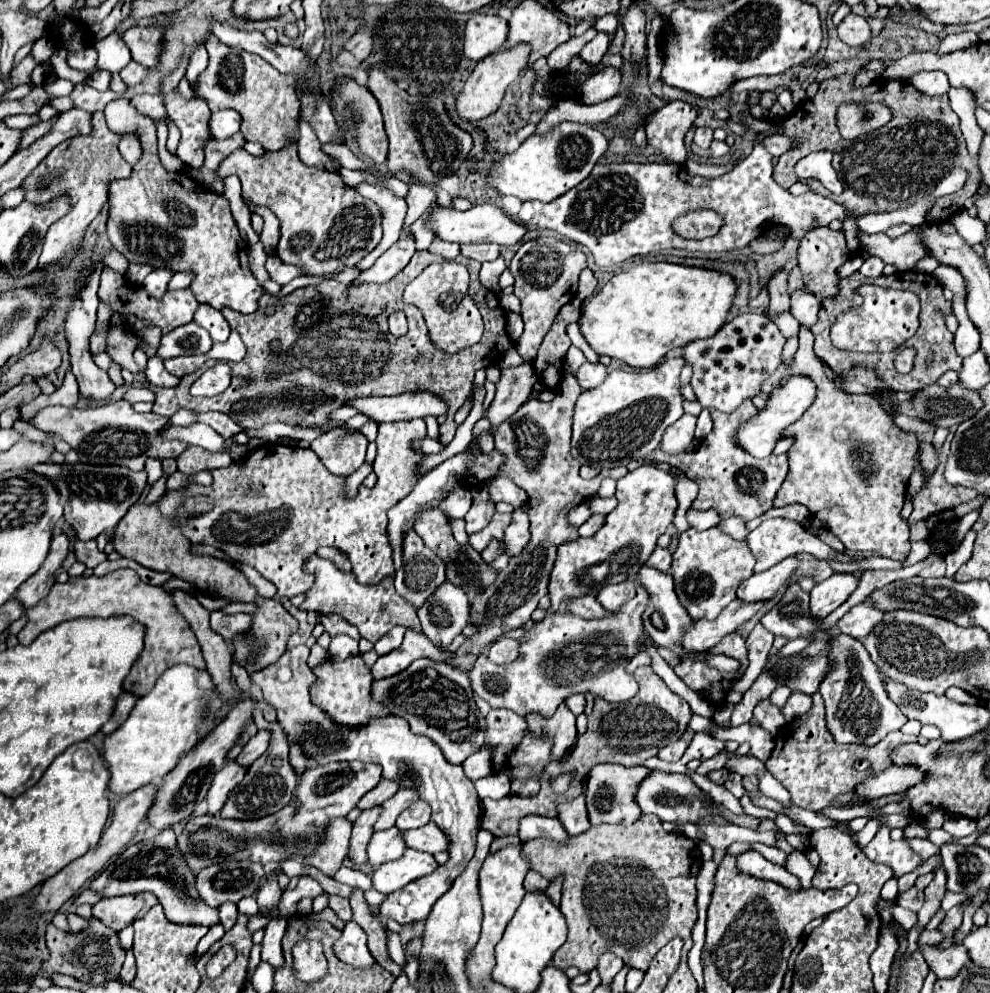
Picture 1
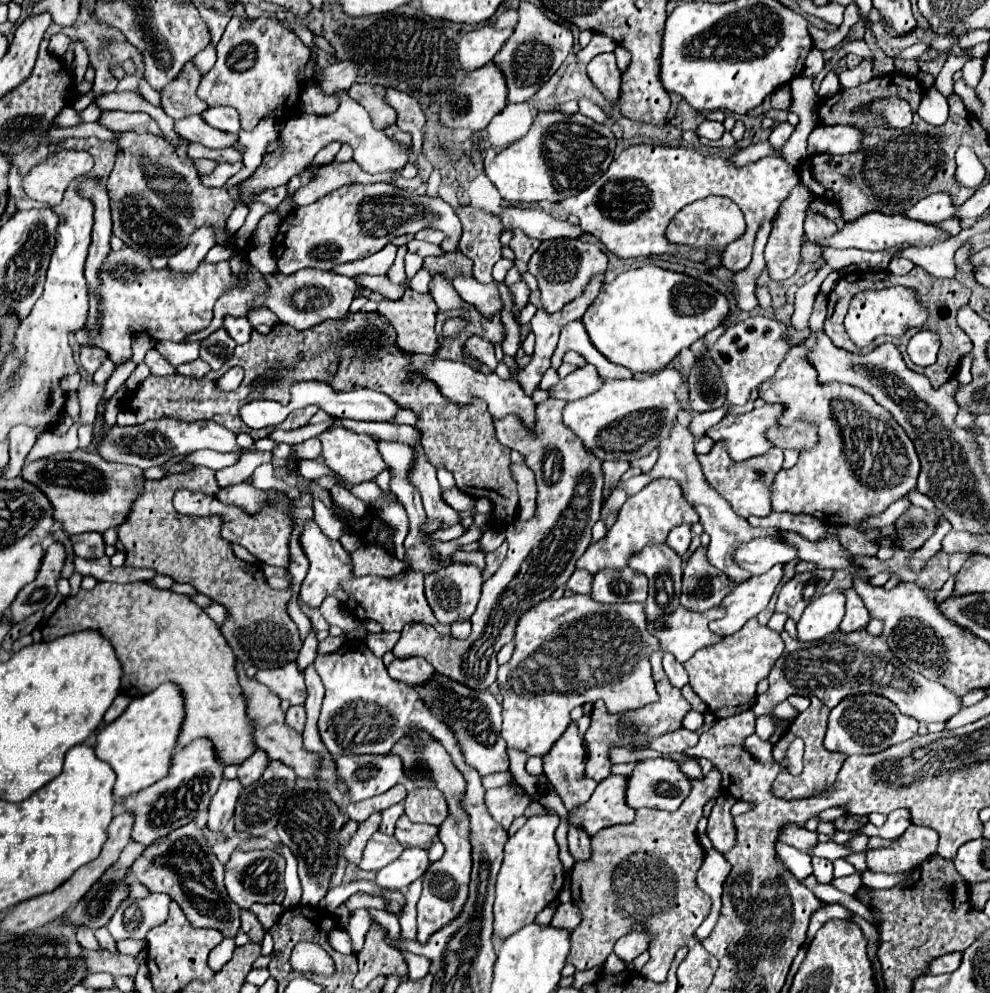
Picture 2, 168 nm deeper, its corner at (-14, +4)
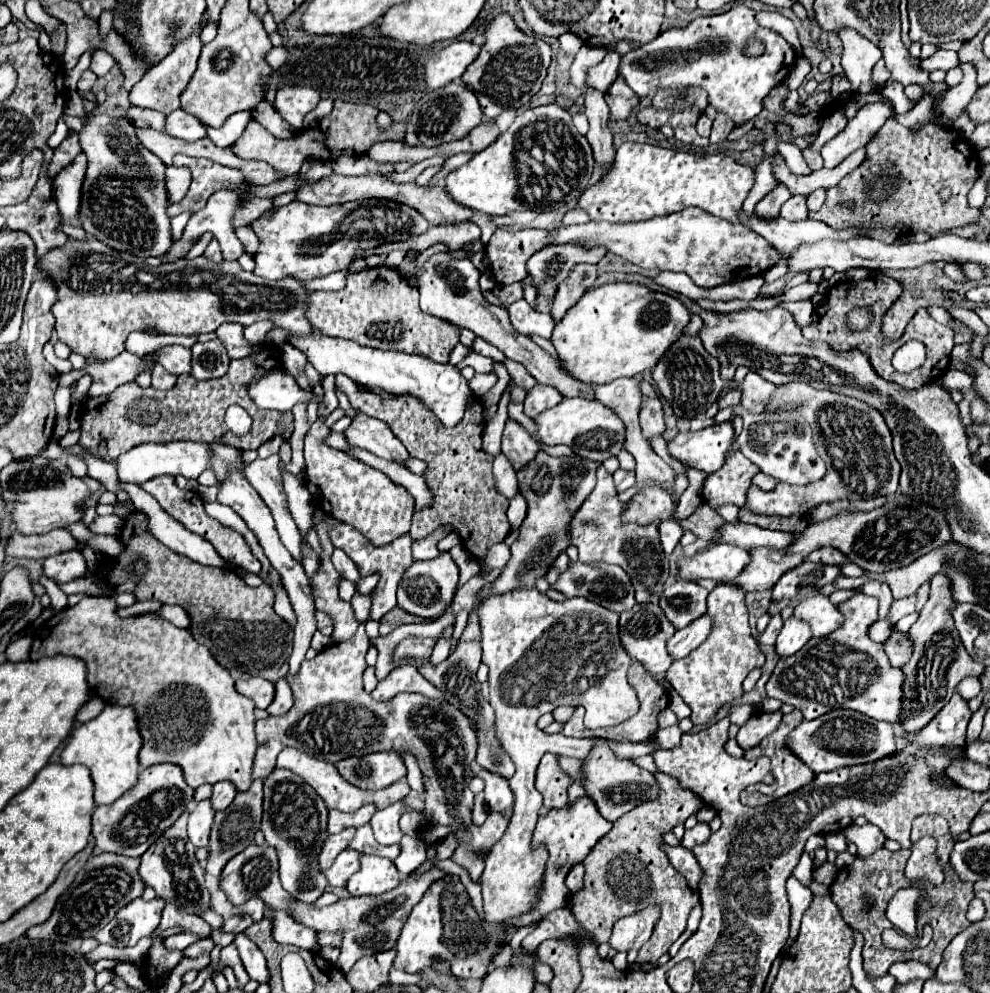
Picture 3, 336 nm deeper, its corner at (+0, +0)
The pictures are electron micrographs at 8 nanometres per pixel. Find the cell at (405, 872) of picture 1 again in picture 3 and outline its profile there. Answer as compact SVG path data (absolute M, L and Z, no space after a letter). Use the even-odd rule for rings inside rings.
M361 856L359 864L361 868L345 884L351 896L377 896L401 882L401 874L389 858Z

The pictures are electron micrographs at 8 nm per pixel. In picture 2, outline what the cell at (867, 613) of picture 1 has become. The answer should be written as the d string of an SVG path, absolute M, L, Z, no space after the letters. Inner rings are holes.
M847 590L847 606L845 608L847 608L845 618L839 626L839 630L853 632L853 630L865 628L871 622L871 614L855 590Z

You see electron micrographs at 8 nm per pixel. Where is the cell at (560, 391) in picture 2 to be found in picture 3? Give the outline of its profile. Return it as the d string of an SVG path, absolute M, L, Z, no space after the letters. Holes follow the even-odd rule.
M535 384L531 390L527 390L525 410L523 410L523 412L525 412L525 416L535 418L535 416L539 416L543 410L553 408L555 404L559 404L561 400L563 400L563 398L561 398L561 394L559 394L555 388Z

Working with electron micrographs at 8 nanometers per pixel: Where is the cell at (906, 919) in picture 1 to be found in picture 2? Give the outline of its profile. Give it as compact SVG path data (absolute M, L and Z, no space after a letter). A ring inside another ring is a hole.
M951 952L951 954L943 954L939 958L935 958L929 966L929 974L947 974L953 972L955 968L959 968L963 960L963 952Z

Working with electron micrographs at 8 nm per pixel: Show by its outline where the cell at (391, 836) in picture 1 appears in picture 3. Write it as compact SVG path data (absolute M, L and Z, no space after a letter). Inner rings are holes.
M349 848L343 850L341 856L335 858L333 866L323 872L329 886L343 886L345 880L349 880L349 876L353 876L353 872L357 872L357 858L361 858L359 852L353 852Z

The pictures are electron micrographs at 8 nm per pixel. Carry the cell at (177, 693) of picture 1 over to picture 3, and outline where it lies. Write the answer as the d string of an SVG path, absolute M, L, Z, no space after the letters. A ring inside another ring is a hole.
M107 704L97 718L85 724L79 724L71 732L71 738L61 752L61 764L87 766L95 786L95 804L97 806L111 804L129 788L133 788L133 784L137 784L137 776L141 772L139 760L137 760L139 748L141 748L141 736L137 732L133 708Z

